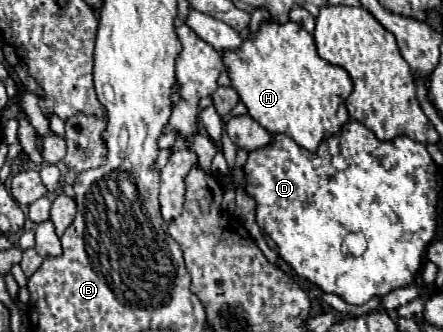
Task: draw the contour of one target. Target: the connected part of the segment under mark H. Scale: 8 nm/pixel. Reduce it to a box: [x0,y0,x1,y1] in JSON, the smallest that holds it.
[222,21,352,151]

